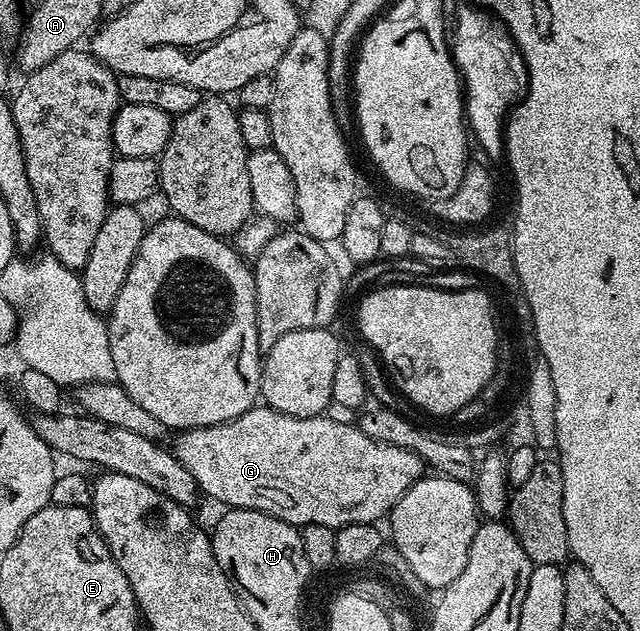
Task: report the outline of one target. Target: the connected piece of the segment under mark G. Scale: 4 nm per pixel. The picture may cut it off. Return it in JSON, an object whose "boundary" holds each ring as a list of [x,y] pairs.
{"boundary":[[[256,406],[250,408],[245,414],[241,414],[224,424],[209,426],[208,428],[188,428],[180,431],[176,436],[179,437],[176,438],[175,445],[173,445],[175,457],[179,459],[181,466],[185,466],[185,470],[189,470],[189,474],[193,474],[200,493],[204,497],[212,496],[217,503],[227,504],[223,506],[226,506],[228,509],[255,508],[258,512],[268,512],[271,516],[276,516],[296,526],[320,524],[321,526],[329,526],[338,530],[344,528],[346,524],[375,524],[379,522],[382,516],[384,519],[390,513],[396,502],[405,494],[405,490],[409,490],[409,486],[413,486],[418,480],[422,480],[425,475],[423,460],[415,452],[405,450],[396,444],[377,442],[373,438],[366,436],[355,424],[333,422],[326,414],[310,416],[309,418],[297,418],[289,414],[281,414],[277,410],[266,406]]]}

